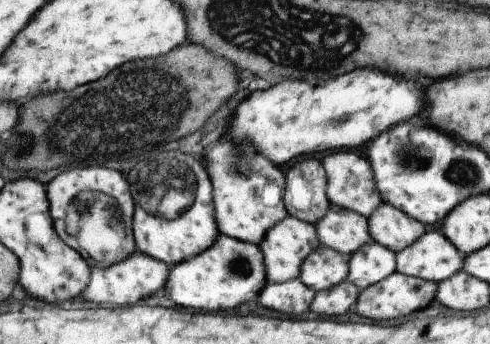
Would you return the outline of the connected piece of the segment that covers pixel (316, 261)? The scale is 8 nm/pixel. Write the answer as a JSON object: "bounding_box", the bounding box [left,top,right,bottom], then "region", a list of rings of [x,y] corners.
{"bounding_box":[299,245,349,293],"region":[[[326,245],[320,246],[305,258],[299,279],[316,293],[332,289],[347,280],[349,257]]]}

